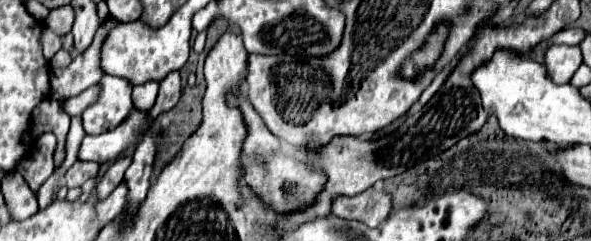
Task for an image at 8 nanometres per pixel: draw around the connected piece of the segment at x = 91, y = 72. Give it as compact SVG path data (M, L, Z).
M109 17L97 31L93 45L85 51L85 55L77 55L69 67L65 69L57 69L51 67L49 73L49 95L51 99L63 101L69 97L79 95L81 91L85 91L87 87L95 85L103 73L99 67L99 49L101 49L101 39L105 39L105 35L111 31L111 27L115 27L117 21L113 17Z

